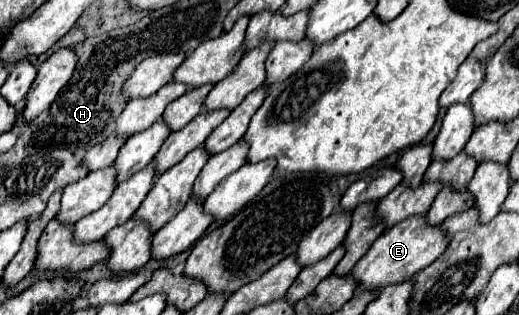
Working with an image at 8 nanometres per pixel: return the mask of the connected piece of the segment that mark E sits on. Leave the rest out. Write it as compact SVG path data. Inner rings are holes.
M424 214L422 216L408 216L406 220L390 226L382 236L378 236L374 240L370 250L352 268L352 276L364 288L384 288L390 284L404 282L406 278L412 278L422 268L430 266L432 260L436 260L446 250L448 240L450 238L442 230L442 226L428 228L428 224L424 224Z

